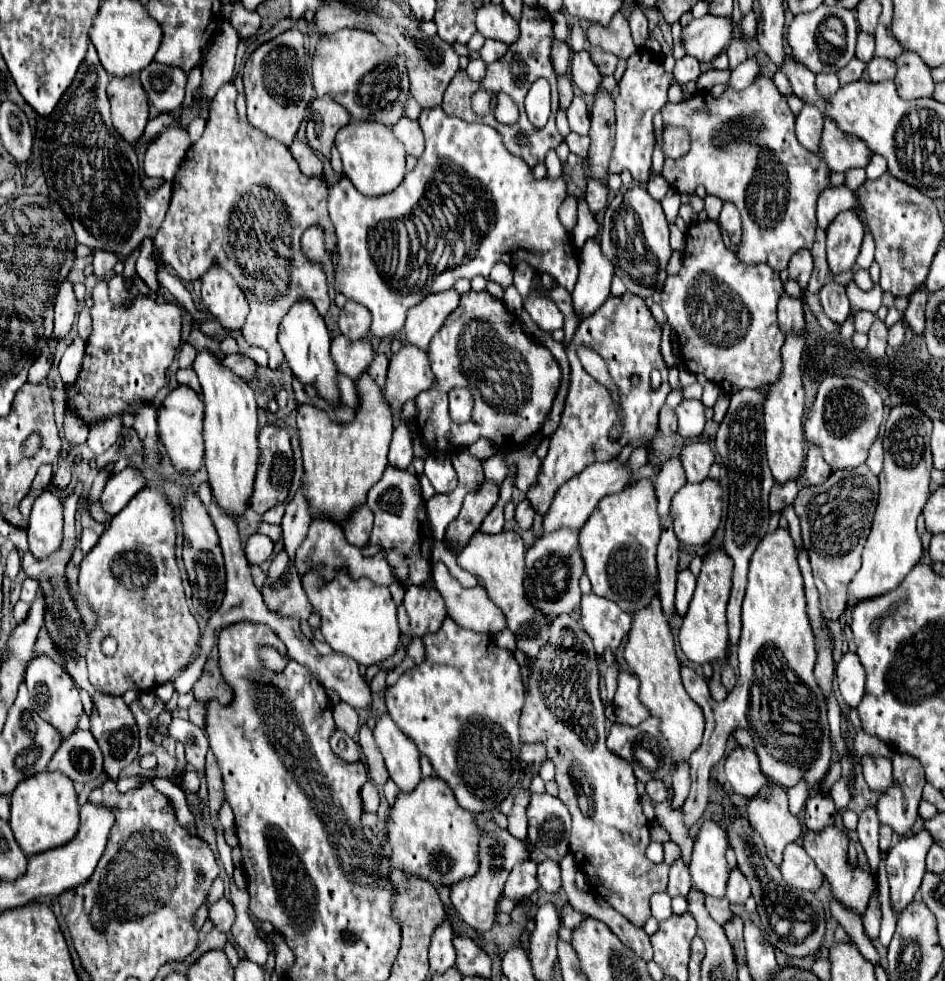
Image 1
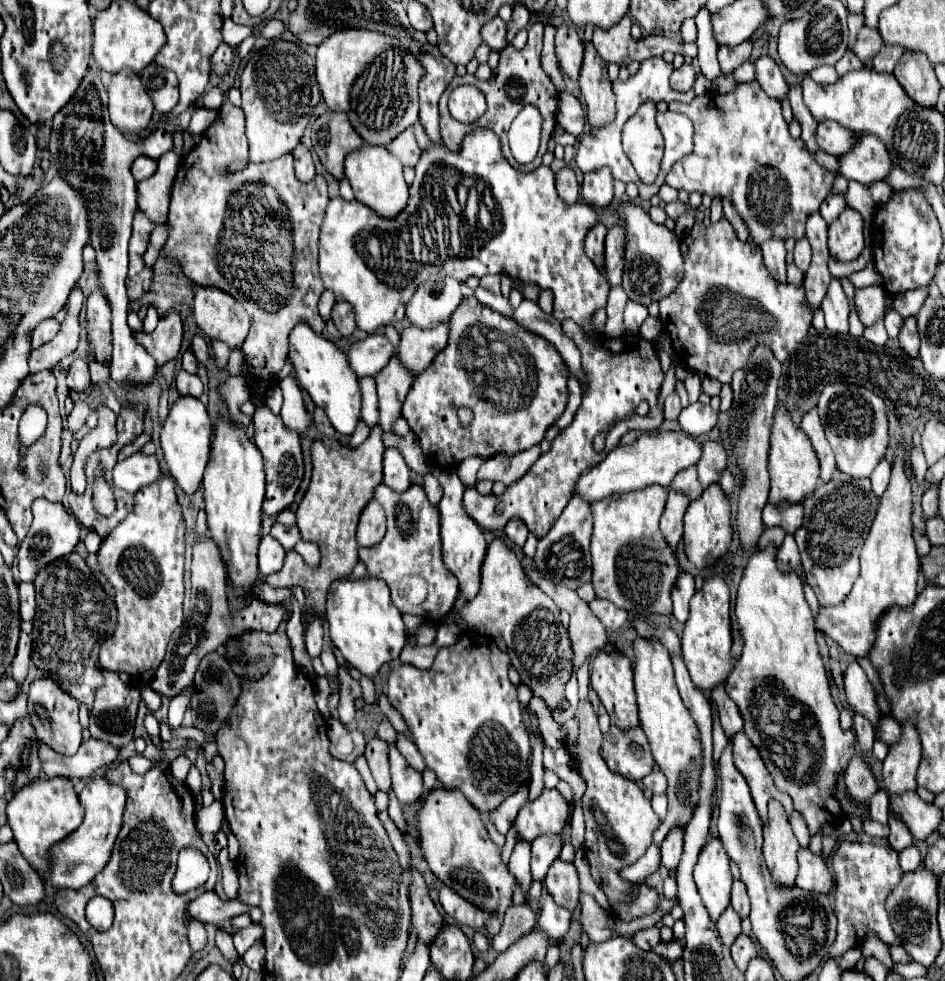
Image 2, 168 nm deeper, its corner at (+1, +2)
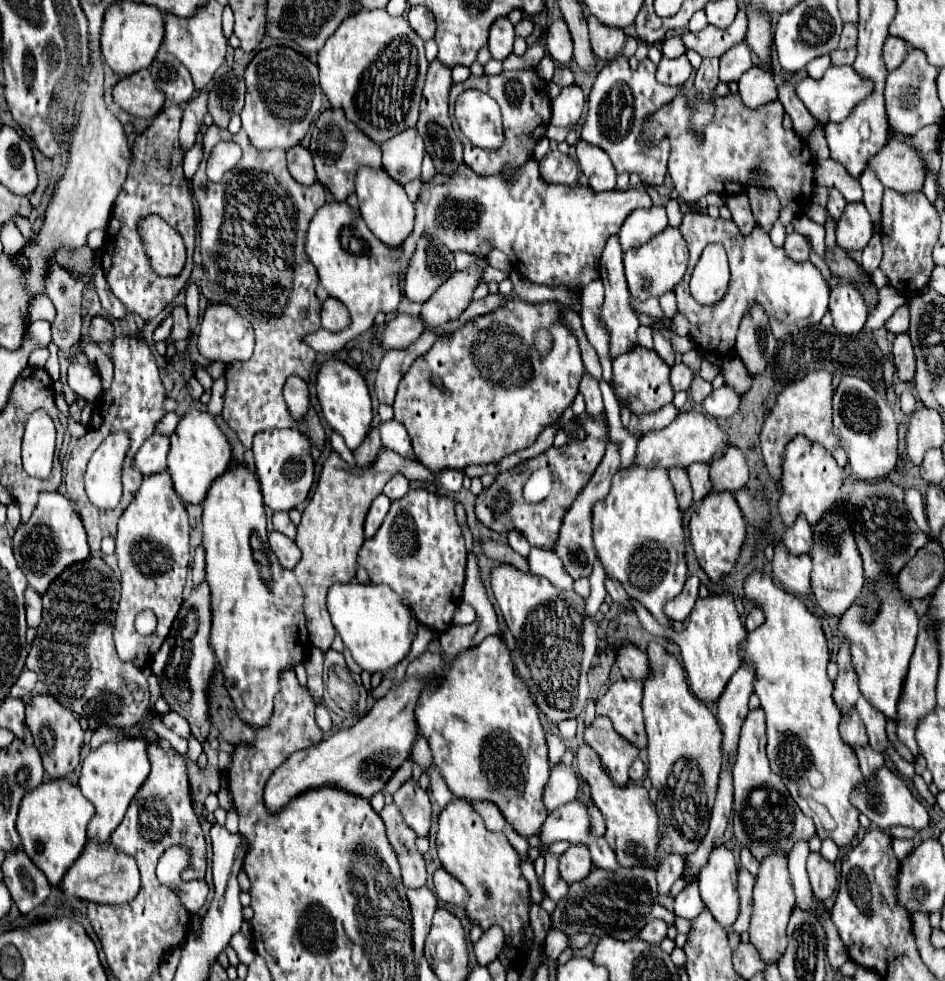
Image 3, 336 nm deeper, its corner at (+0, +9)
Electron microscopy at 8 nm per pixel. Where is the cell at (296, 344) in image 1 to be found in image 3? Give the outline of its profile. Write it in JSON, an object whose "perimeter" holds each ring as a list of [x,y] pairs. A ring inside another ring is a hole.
{"perimeter":[[[327,359],[317,369],[315,389],[317,389],[317,399],[321,403],[321,411],[327,419],[327,423],[339,435],[343,435],[343,439],[351,451],[355,447],[359,447],[363,437],[371,429],[371,421],[373,421],[371,395],[369,395],[369,389],[367,389],[367,383],[365,383],[365,377],[361,375],[361,371],[339,359]]]}

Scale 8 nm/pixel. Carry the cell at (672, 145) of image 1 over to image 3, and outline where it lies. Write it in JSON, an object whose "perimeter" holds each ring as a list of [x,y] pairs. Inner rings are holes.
{"perimeter":[[[617,57],[617,59],[609,61],[599,71],[597,81],[595,81],[595,85],[591,89],[591,95],[589,95],[589,113],[587,113],[583,129],[581,129],[581,139],[583,141],[587,141],[591,145],[599,145],[601,149],[605,149],[609,153],[609,157],[611,157],[617,173],[637,173],[641,177],[641,181],[647,183],[647,185],[661,185],[663,183],[670,152],[670,142],[668,137],[665,136],[659,144],[654,145],[651,149],[647,149],[647,151],[643,151],[637,147],[637,135],[641,131],[643,117],[649,115],[649,113],[653,113],[653,111],[657,111],[661,105],[669,103],[673,97],[677,97],[677,95],[683,93],[683,87],[669,87],[669,85],[659,83],[655,79],[655,73],[657,73],[657,65],[651,59],[643,59],[635,71],[629,69],[629,63],[623,57]]]}

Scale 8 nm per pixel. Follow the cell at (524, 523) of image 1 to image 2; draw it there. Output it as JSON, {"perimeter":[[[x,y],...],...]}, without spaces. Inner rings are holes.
{"perimeter":[[[510,520],[510,522],[506,524],[504,534],[506,534],[506,538],[512,540],[518,548],[522,548],[524,542],[526,542],[526,538],[528,538],[528,530],[526,530],[524,522],[520,522],[520,520]]]}

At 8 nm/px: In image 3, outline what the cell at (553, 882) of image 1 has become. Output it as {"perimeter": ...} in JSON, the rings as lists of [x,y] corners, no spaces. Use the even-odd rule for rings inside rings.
{"perimeter":[[[571,845],[561,857],[559,857],[559,873],[561,879],[571,885],[581,879],[585,879],[591,871],[591,855],[585,845]]]}

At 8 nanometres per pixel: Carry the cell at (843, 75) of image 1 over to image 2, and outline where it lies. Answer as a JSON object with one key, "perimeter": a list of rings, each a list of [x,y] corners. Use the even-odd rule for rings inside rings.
{"perimeter":[[[846,52],[846,54],[840,58],[840,62],[836,62],[834,68],[836,68],[838,76],[842,76],[842,74],[846,74],[846,72],[850,72],[850,70],[860,70],[860,68],[864,68],[864,62],[862,62],[860,58],[856,58],[856,54]]]}

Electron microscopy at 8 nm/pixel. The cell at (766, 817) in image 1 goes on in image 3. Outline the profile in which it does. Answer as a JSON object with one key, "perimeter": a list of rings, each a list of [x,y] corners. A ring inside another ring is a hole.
{"perimeter":[[[773,851],[765,859],[761,859],[761,863],[759,863],[759,875],[757,875],[755,893],[753,893],[753,915],[751,915],[749,935],[751,935],[751,943],[759,949],[761,957],[767,963],[777,961],[787,947],[785,929],[787,929],[789,915],[795,907],[795,891],[793,891],[787,863],[789,861],[787,861],[785,851]]]}

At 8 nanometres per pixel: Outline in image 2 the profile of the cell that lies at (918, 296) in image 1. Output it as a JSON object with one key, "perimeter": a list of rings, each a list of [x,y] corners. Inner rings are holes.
{"perimeter":[[[908,318],[900,330],[898,336],[900,348],[908,354],[908,358],[918,358],[918,346],[920,346],[920,338],[918,338],[918,330],[916,330],[916,322],[914,318]]]}

